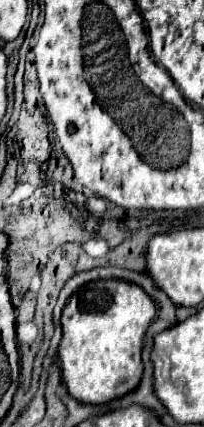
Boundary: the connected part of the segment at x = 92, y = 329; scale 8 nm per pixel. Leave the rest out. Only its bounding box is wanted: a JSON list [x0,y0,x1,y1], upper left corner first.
[57,279,155,405]

